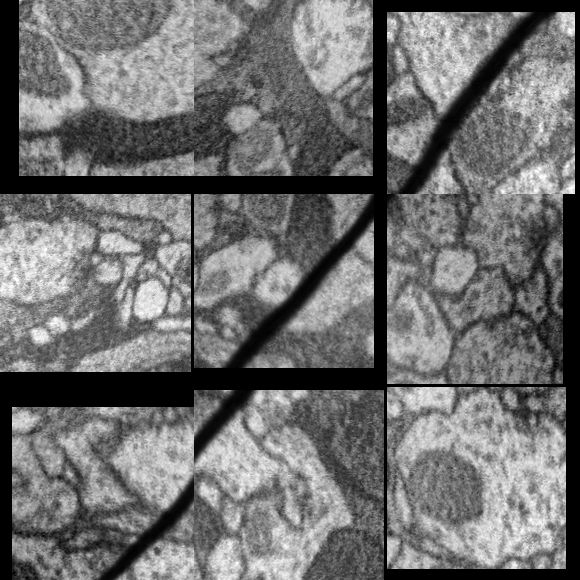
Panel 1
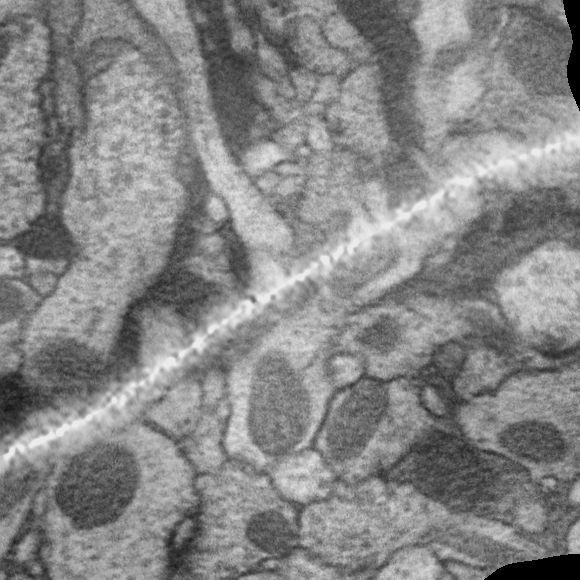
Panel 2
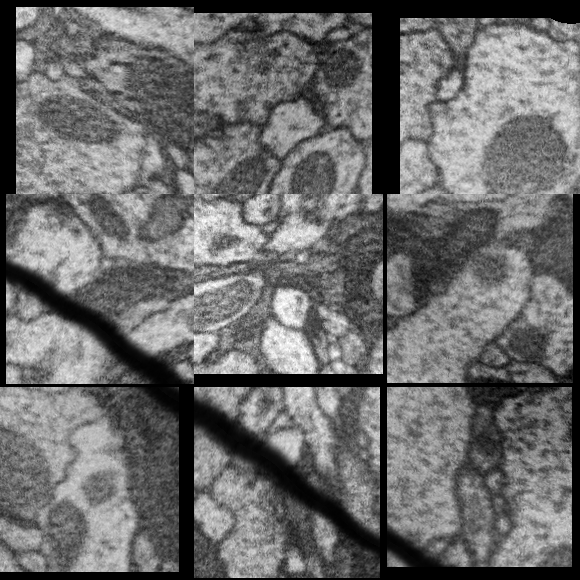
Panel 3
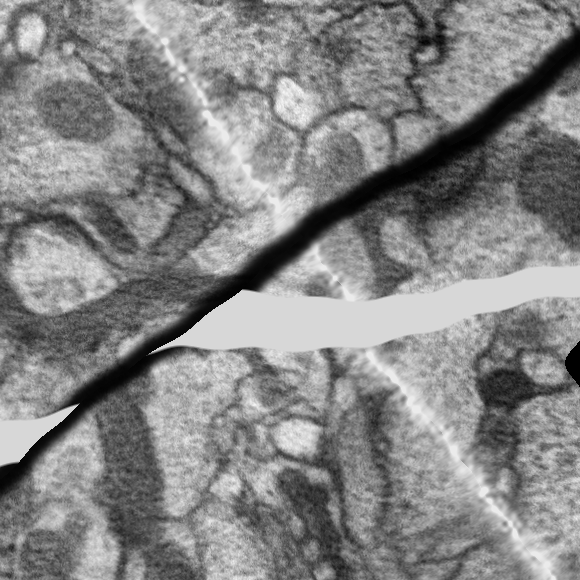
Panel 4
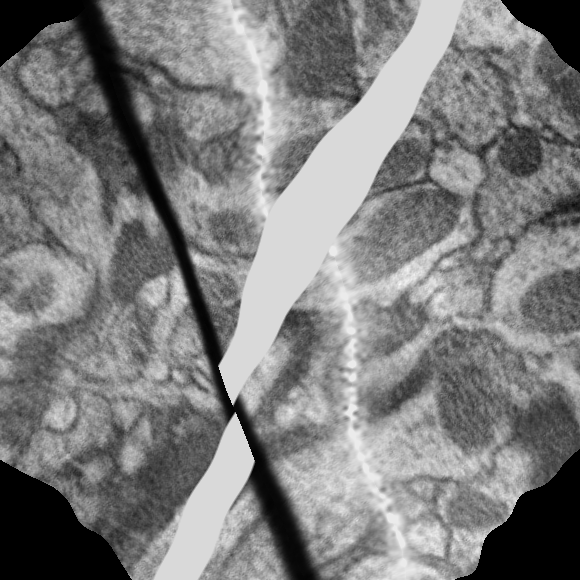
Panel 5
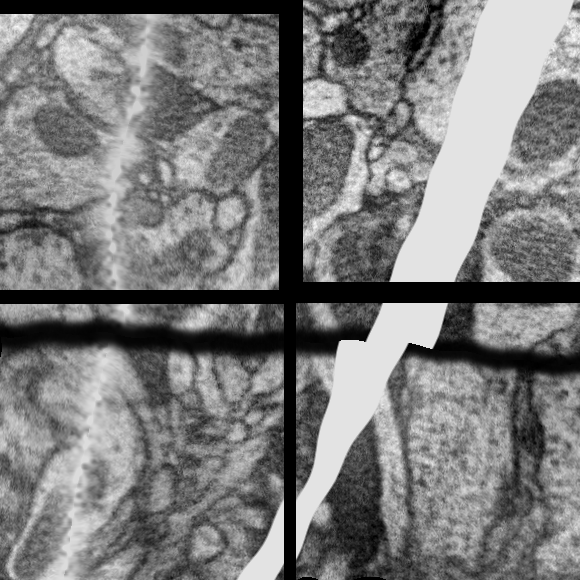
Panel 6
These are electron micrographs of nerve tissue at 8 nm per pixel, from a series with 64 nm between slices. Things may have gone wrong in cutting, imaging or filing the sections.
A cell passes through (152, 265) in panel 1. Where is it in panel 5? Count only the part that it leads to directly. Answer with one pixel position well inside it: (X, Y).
(167, 397)

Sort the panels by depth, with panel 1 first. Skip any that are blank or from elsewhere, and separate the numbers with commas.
1, 4, 3, 2, 5, 6

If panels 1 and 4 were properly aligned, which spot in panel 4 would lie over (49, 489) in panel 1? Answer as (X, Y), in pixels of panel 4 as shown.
(472, 573)

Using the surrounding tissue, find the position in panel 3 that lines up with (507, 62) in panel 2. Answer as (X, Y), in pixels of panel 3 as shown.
(43, 467)

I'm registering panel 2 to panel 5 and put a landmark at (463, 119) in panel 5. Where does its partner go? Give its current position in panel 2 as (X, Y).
(336, 516)

